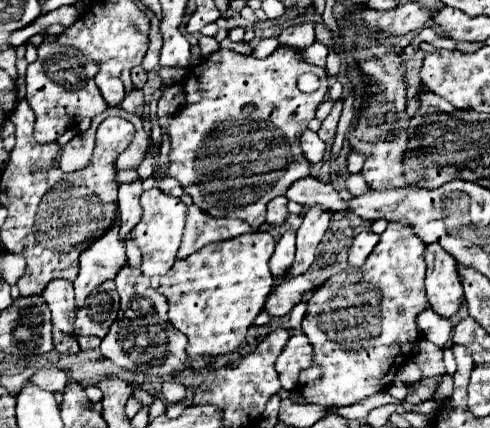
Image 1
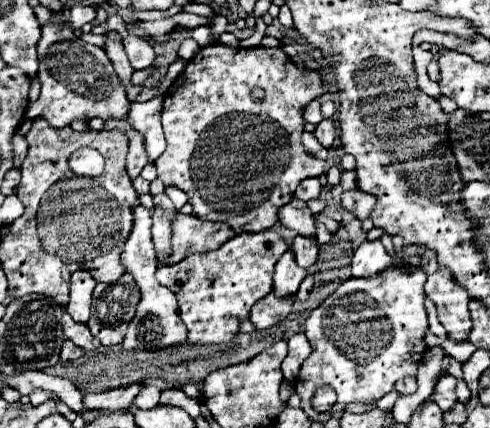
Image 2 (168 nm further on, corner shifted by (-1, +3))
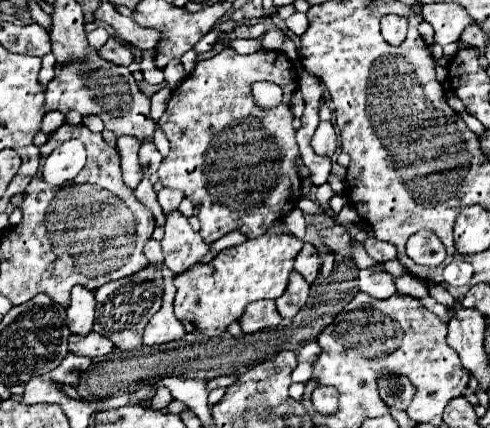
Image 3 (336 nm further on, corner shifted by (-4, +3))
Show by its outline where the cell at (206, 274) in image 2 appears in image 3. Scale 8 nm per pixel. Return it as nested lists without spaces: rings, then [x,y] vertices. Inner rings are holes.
[[[264,234],[260,238],[246,240],[240,246],[222,250],[210,264],[194,266],[174,278],[174,286],[178,288],[174,298],[176,318],[184,324],[186,332],[222,336],[226,326],[236,322],[250,302],[262,298],[276,300],[284,294],[294,270],[294,258],[300,250],[302,240],[292,234]]]

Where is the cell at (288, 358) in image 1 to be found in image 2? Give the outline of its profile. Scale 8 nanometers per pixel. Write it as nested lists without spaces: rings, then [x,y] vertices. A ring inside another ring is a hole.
[[[303,332],[293,334],[287,342],[289,342],[289,352],[287,352],[287,356],[285,356],[283,364],[281,364],[281,370],[283,370],[283,376],[287,380],[295,380],[301,364],[311,354],[311,346],[309,346],[309,340],[307,340],[307,336]]]

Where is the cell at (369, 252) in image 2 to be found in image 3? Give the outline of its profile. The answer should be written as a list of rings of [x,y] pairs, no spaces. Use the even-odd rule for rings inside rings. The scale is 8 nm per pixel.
[[[360,270],[358,284],[360,284],[360,292],[366,292],[376,300],[386,300],[392,294],[396,294],[392,274],[388,274],[386,270]]]

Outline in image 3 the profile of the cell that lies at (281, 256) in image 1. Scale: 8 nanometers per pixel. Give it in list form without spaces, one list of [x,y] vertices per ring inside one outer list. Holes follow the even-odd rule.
[[[292,272],[290,284],[288,284],[288,292],[284,292],[284,296],[276,298],[276,310],[280,312],[280,316],[282,318],[296,316],[296,312],[308,300],[308,290],[310,290],[310,284],[298,272]]]

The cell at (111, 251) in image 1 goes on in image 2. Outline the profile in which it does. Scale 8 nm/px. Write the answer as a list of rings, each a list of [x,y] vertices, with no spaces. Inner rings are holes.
[[[79,270],[71,276],[71,300],[67,304],[67,310],[73,320],[87,322],[89,320],[89,308],[91,308],[91,296],[97,280],[91,276],[91,270]]]

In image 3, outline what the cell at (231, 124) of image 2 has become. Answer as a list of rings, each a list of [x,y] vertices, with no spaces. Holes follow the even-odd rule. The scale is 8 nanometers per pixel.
[[[226,48],[218,56],[198,62],[194,72],[186,76],[186,80],[182,80],[180,86],[172,92],[168,108],[158,120],[158,126],[170,142],[170,154],[164,158],[158,170],[160,184],[182,190],[194,204],[194,212],[202,224],[200,236],[206,244],[212,244],[220,236],[234,230],[240,230],[248,238],[262,236],[276,220],[282,220],[288,212],[292,212],[302,196],[302,178],[298,174],[300,152],[296,144],[296,130],[292,126],[294,116],[290,112],[290,98],[296,90],[296,76],[284,72],[276,74],[274,84],[282,88],[284,100],[274,108],[260,108],[254,102],[250,90],[250,84],[256,80],[270,82],[270,62],[292,64],[282,52],[258,50],[254,54],[240,56],[234,48]]]

